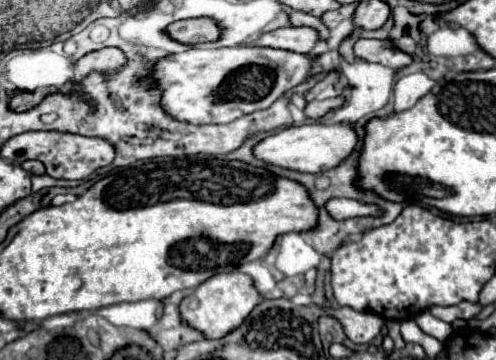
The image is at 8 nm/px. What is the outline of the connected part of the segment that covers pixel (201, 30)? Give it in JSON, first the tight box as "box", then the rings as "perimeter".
{"box":[167,17,221,45],"perimeter":[[[209,17],[175,21],[175,23],[169,25],[167,31],[175,41],[181,41],[181,43],[187,43],[187,45],[217,41],[221,37],[221,27],[217,27],[217,21],[213,21]]]}

